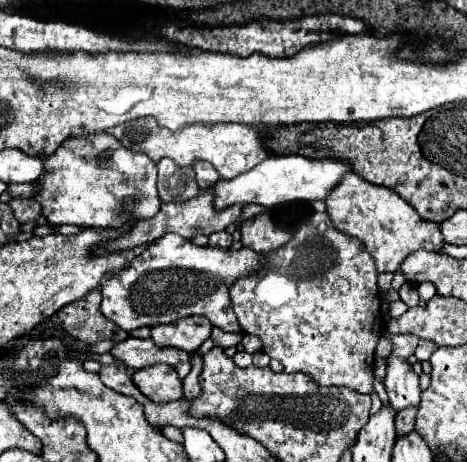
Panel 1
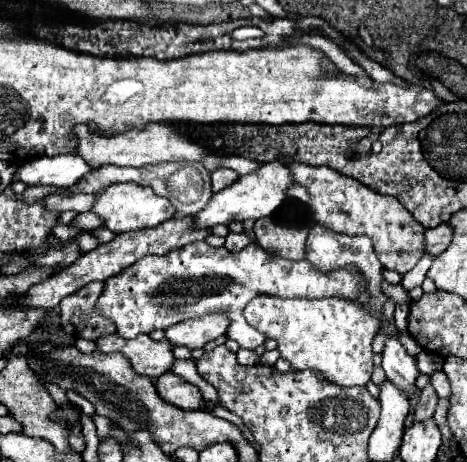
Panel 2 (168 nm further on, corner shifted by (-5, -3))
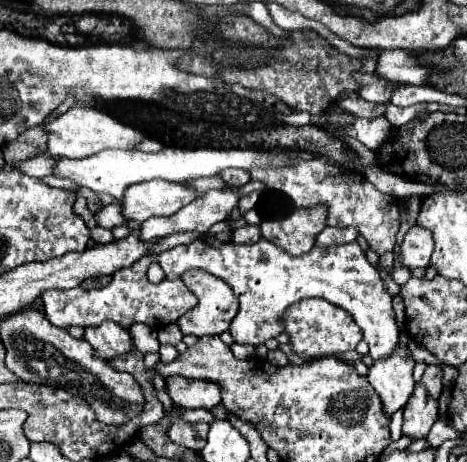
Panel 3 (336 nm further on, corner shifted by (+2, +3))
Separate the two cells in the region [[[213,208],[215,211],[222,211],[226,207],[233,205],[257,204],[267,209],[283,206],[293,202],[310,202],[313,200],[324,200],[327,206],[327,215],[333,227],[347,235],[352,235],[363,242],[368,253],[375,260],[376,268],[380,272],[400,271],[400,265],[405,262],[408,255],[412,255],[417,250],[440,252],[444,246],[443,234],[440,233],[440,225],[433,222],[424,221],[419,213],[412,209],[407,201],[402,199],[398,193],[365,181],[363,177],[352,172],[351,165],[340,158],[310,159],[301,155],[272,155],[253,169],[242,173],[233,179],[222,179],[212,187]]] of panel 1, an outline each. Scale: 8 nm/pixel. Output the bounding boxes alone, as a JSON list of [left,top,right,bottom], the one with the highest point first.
[[212,154,352,211],[324,172,444,272]]

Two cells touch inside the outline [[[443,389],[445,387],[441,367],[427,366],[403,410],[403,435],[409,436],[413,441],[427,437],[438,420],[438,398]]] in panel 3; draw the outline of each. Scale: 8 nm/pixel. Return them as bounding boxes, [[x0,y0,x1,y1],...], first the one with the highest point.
[[420,365,445,399],[403,382,438,441]]

